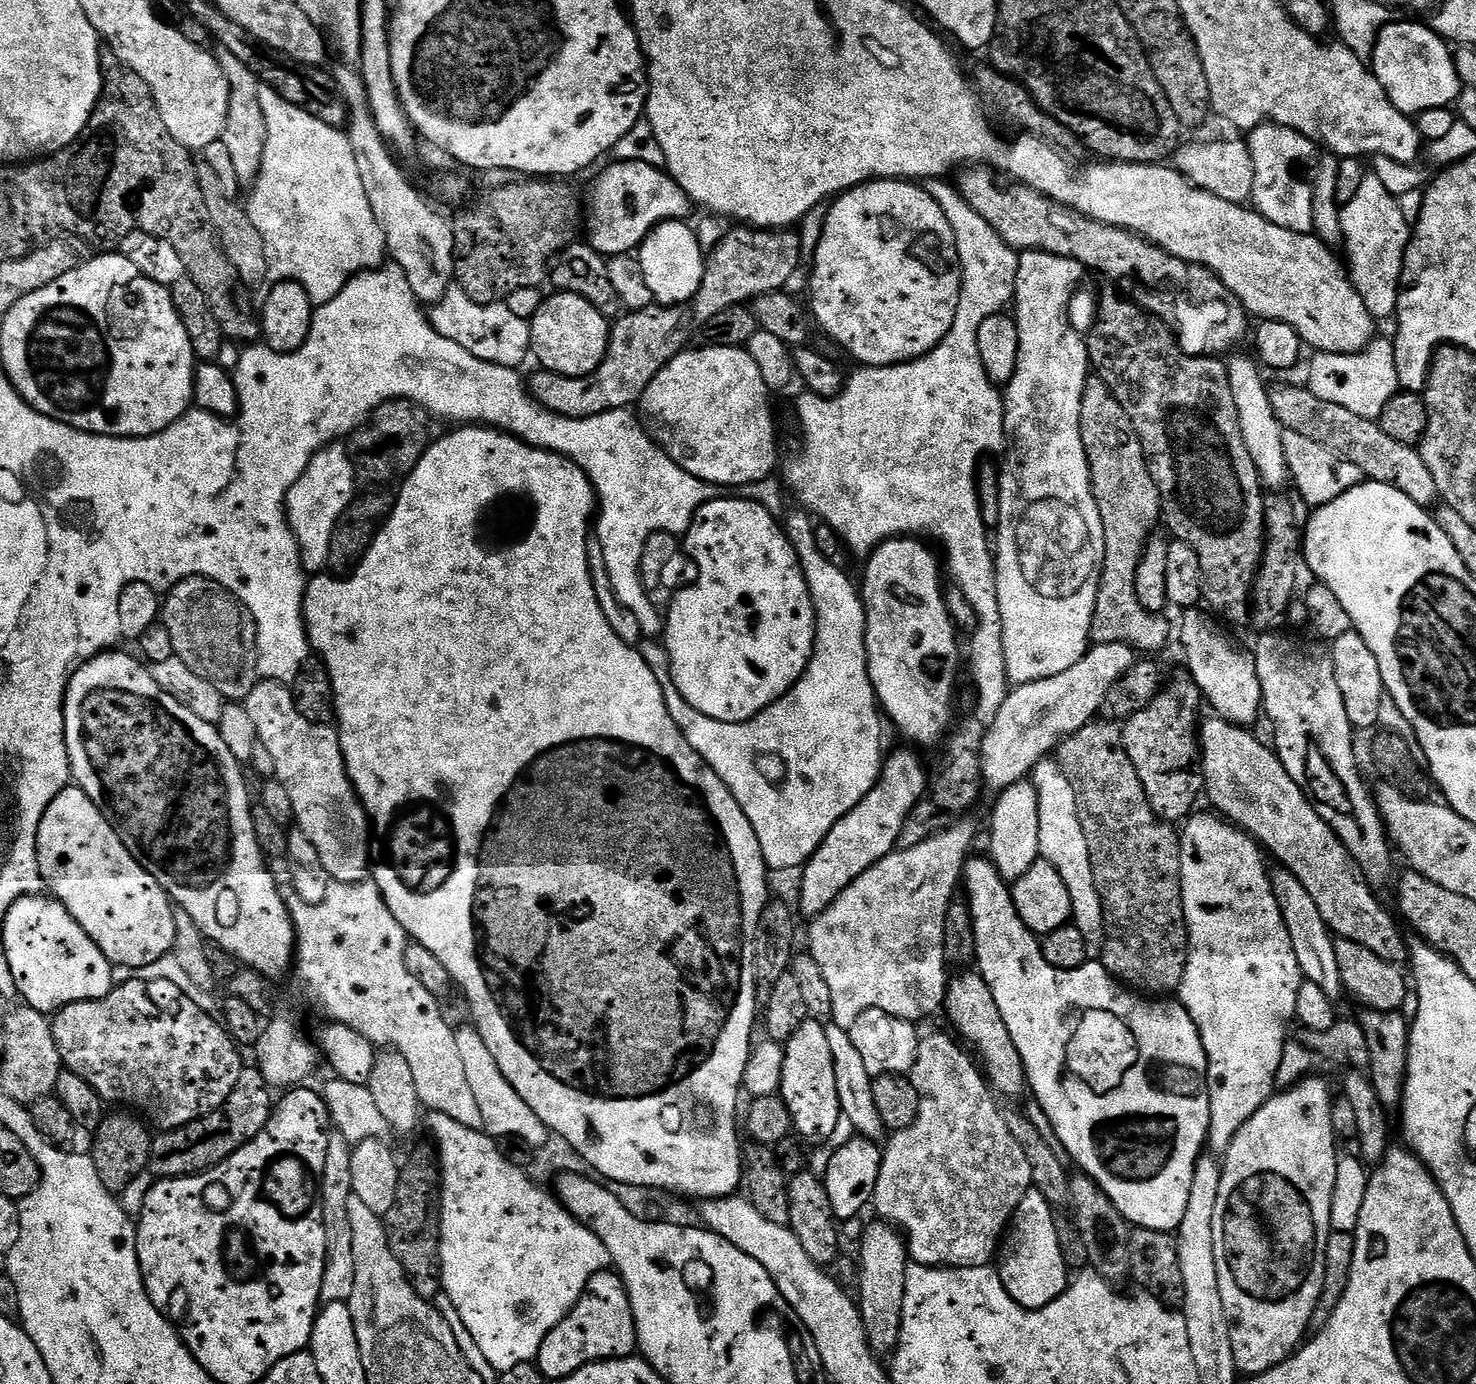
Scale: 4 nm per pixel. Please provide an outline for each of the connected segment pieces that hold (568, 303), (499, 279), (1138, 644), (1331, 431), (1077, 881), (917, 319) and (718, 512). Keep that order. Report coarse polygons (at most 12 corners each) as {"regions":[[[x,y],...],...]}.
{"regions":[[[557,291],[530,321],[545,372],[588,376],[608,349],[609,317]],[[556,180],[491,189],[452,220],[459,291],[540,288],[583,211]],[[1096,374],[1080,433],[1104,531],[1102,644],[1152,652],[1170,630],[1134,578],[1162,520],[1132,419]],[[1304,386],[1269,391],[1284,430],[1423,508],[1441,499],[1419,451]],[[1055,759],[1030,773],[1040,855],[1066,882],[1071,923],[1105,935],[1104,907],[1070,778]],[[924,186],[831,201],[810,312],[860,366],[934,351],[954,230]],[[713,498],[662,643],[686,702],[741,724],[816,645],[796,548]]]}

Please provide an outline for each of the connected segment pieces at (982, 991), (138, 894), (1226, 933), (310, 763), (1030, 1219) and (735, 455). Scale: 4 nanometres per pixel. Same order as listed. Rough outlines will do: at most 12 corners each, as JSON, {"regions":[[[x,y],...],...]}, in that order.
{"regions":[[[977,971],[956,975],[945,996],[957,1032],[976,1048],[1001,1097],[1027,1076],[990,988]],[[58,793],[40,877],[113,966],[173,951],[174,905],[109,817]],[[1188,817],[1179,1003],[1209,1137],[1273,1095],[1304,972],[1251,836]],[[291,687],[242,705],[329,877],[370,872],[370,817],[339,735]],[[1036,1187],[998,1249],[1006,1294],[1045,1308],[1070,1283],[1053,1205]],[[743,351],[678,353],[638,401],[660,451],[721,489],[769,479],[776,420]]]}

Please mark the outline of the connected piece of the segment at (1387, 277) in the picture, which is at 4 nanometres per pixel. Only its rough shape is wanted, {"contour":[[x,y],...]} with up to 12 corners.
{"contour":[[1366,174],[1341,207],[1352,285],[1395,317],[1410,222]]}

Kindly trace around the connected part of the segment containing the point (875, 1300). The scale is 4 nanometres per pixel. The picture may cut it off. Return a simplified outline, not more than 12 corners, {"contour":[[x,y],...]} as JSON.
{"contour":[[887,1222],[860,1240],[858,1307],[868,1345],[900,1340],[907,1243]]}

